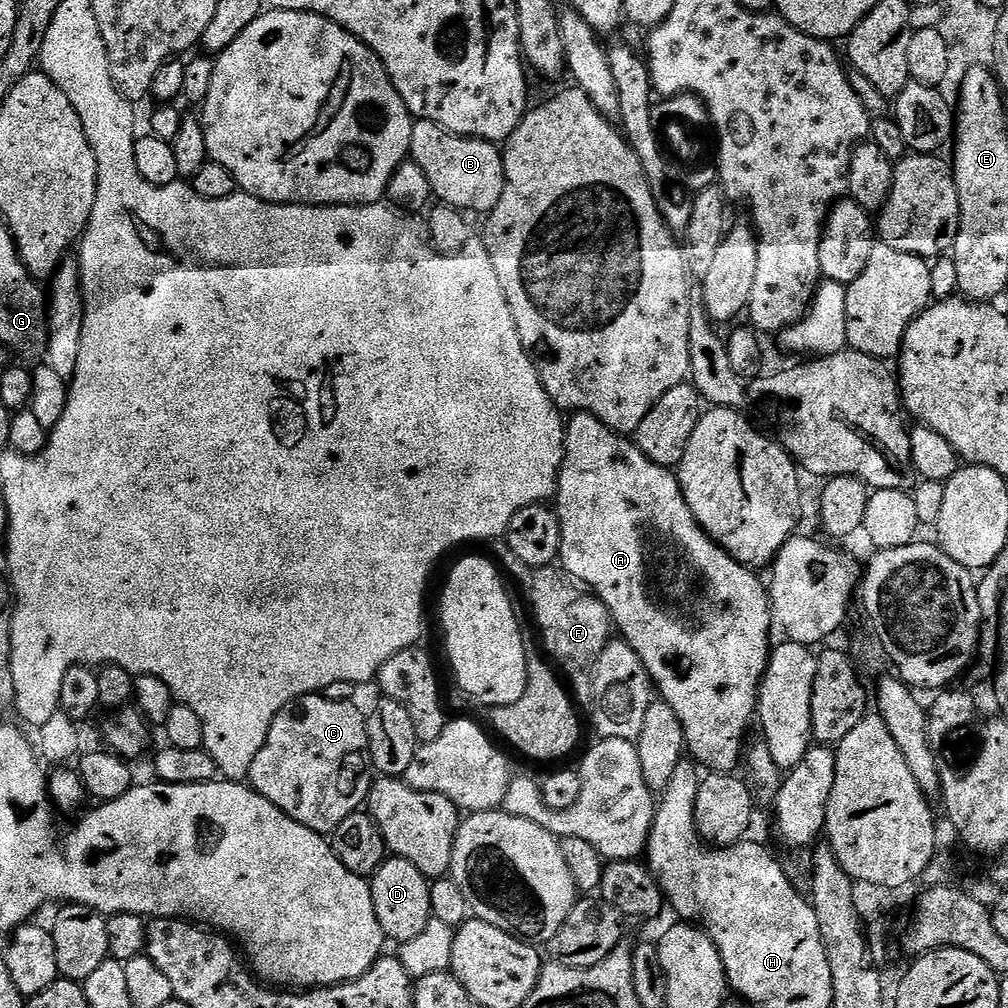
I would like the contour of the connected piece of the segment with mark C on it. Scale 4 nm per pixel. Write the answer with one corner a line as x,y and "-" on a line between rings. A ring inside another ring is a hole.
322,694
300,696
294,703
282,709
281,712
276,715
274,722
270,726
268,737
262,746
262,750
258,750
254,762
248,767
248,780
250,781
251,787
255,788
260,796
266,797
271,804
278,806
278,810
282,810
287,816
294,818
294,822
298,822
302,826
306,826
310,830
321,834
331,834
335,832
338,825
346,822
346,818
350,818
350,814
361,811
362,805
367,801
368,792
372,788
373,779
372,755
370,754
368,722
365,713
360,713
359,706
352,700
331,700

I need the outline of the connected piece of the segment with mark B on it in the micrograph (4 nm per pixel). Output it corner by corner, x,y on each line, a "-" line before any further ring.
416,120
410,134
410,160
422,168
431,195
441,205
457,208
464,214
487,214
498,206
498,198
502,198
504,158
501,149
491,140
456,136
434,122

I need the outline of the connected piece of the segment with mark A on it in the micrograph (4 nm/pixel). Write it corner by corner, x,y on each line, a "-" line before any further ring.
589,412
575,413
567,421
564,434
564,465
560,467
560,483
554,497
554,504
558,509
562,530
559,563
573,578
582,581
595,595
600,597
600,601
608,608
608,613
612,616
619,635
627,640
630,647
638,654
638,658
642,658
659,699
665,700
674,710
674,714
678,714
678,722
682,722
684,742
691,759
697,765
705,764
712,772
731,773
735,769
732,767
735,764
737,767
741,763
742,746
740,748
740,743
744,740
744,731
747,730
748,723
751,720
753,723
757,715
757,692
769,659
768,635
771,634
772,628
774,629
774,617
770,592
765,581
763,584
756,577
759,575
753,569
747,564
739,564
726,549
721,548
716,541
707,536
694,518
690,506
686,506
686,498
680,489
679,479
669,469
646,458
646,454
642,454
642,450
627,435
612,432

